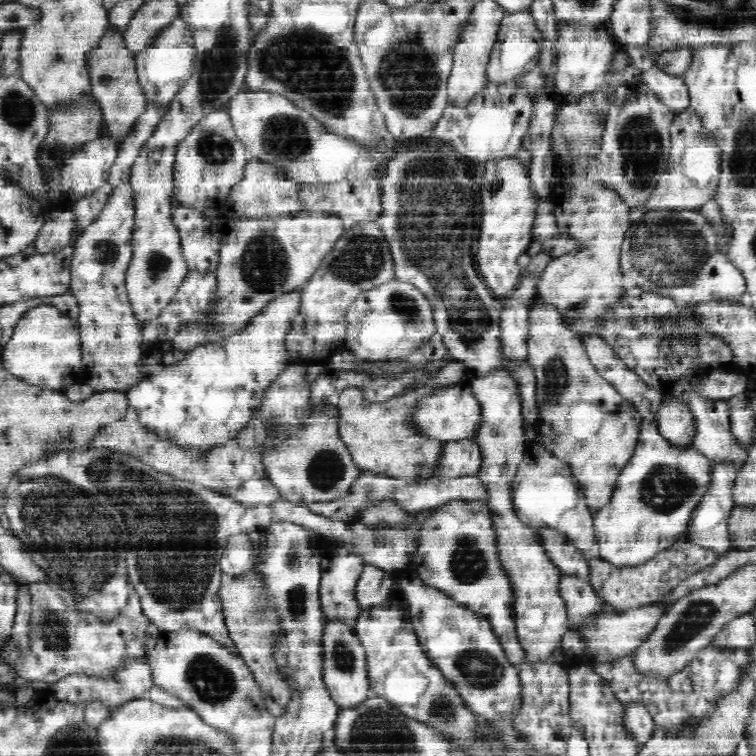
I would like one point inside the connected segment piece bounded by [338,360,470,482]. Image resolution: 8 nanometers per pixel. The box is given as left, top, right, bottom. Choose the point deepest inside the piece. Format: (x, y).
(383, 437)

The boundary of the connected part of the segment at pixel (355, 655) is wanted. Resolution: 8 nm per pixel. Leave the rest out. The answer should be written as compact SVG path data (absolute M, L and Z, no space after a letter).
M340 622L325 625L322 651L326 665L324 672L326 687L337 705L343 710L357 707L368 700L371 685L366 650L353 629L347 628Z

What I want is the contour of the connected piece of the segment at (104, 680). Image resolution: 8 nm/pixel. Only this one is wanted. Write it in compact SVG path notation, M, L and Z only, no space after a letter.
M146 653L140 658L130 654L130 657L121 658L121 662L115 667L115 670L108 675L88 675L80 672L67 675L52 684L52 694L58 700L73 703L102 703L111 710L124 706L128 701L146 697L150 688L155 686L152 667L148 662L149 654Z

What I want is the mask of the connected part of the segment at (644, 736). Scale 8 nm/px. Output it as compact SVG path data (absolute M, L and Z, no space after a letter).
M630 701L622 703L622 713L623 730L634 737L639 746L643 745L657 728L650 709L642 701Z

